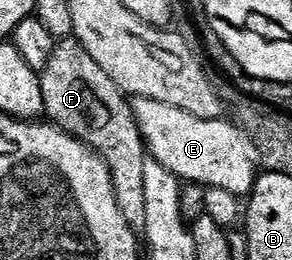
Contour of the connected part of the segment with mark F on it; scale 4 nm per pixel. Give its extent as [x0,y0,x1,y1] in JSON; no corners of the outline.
[39,38,149,226]

